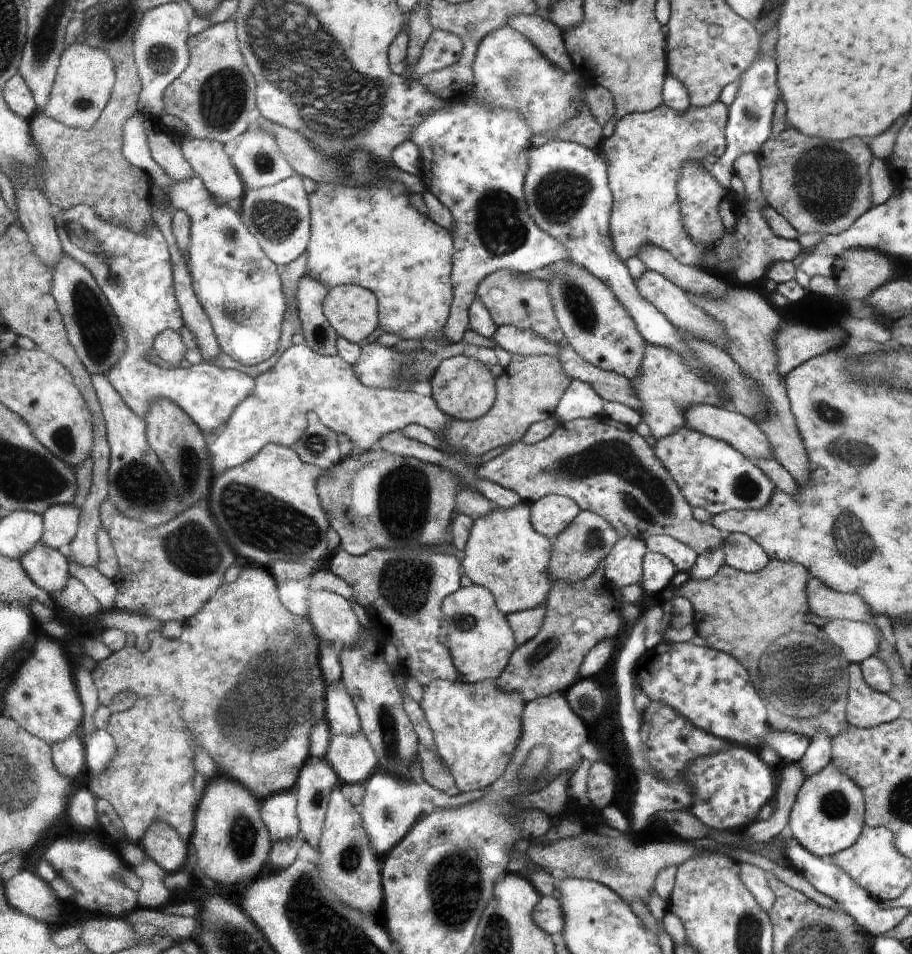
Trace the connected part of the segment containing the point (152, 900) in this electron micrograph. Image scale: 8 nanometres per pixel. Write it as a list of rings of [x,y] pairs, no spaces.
[[[147,855],[145,862],[136,870],[138,870],[138,876],[144,880],[144,890],[140,892],[142,904],[146,908],[166,908],[164,904],[167,904],[172,896],[172,892],[164,882],[165,877],[168,876],[167,871],[160,868],[160,864]]]

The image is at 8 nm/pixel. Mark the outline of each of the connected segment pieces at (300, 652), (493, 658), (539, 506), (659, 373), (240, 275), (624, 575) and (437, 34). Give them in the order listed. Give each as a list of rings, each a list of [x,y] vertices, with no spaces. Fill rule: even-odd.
[[[254,565],[254,566],[252,566],[252,567],[248,567],[248,568],[244,568],[244,569],[243,569],[243,570],[242,570],[242,574],[240,574],[240,578],[238,578],[238,580],[236,580],[236,582],[232,582],[232,583],[225,583],[225,584],[224,584],[224,585],[223,585],[223,586],[222,586],[222,587],[221,587],[221,588],[220,588],[220,590],[218,590],[218,592],[216,592],[216,594],[214,594],[214,596],[212,596],[212,597],[211,597],[211,598],[210,598],[210,600],[208,600],[208,602],[206,602],[206,604],[204,604],[204,608],[202,608],[202,610],[200,610],[200,612],[198,612],[198,614],[196,614],[196,616],[194,616],[194,618],[190,618],[190,620],[188,620],[188,622],[186,622],[186,623],[185,623],[185,624],[184,624],[184,630],[183,630],[183,632],[182,632],[182,635],[181,635],[181,636],[180,636],[180,638],[174,638],[174,639],[171,639],[171,638],[165,638],[165,637],[164,637],[164,634],[162,634],[162,632],[161,632],[161,630],[158,630],[158,631],[152,631],[152,632],[150,632],[150,634],[149,634],[149,639],[150,639],[150,641],[151,641],[151,642],[152,642],[152,643],[151,643],[151,646],[150,646],[150,648],[148,648],[148,650],[146,650],[146,651],[145,651],[145,652],[142,652],[142,650],[140,650],[140,648],[138,648],[138,636],[137,636],[137,635],[136,635],[136,634],[134,634],[134,633],[128,633],[128,643],[127,643],[127,646],[126,646],[126,648],[124,648],[124,649],[123,649],[123,650],[122,650],[122,651],[120,651],[120,652],[116,652],[116,653],[112,653],[112,655],[111,655],[111,656],[110,656],[110,657],[109,657],[109,658],[106,658],[106,660],[104,660],[104,661],[101,661],[101,662],[99,662],[99,663],[98,663],[98,666],[97,666],[97,667],[96,667],[96,668],[95,668],[95,669],[94,669],[94,673],[93,673],[93,674],[94,674],[94,675],[95,675],[95,682],[96,682],[96,686],[98,686],[98,687],[99,687],[99,692],[100,692],[100,702],[101,702],[101,705],[102,705],[102,706],[106,706],[106,707],[109,707],[109,706],[110,706],[110,705],[112,705],[112,703],[113,703],[113,702],[114,702],[114,699],[115,699],[115,698],[116,698],[116,696],[118,696],[118,694],[120,694],[120,693],[122,693],[122,692],[125,692],[125,691],[131,691],[131,692],[132,692],[132,693],[134,693],[134,694],[136,694],[136,695],[137,695],[137,696],[138,696],[138,700],[136,700],[136,704],[138,704],[138,706],[136,706],[136,708],[134,708],[134,706],[133,706],[133,707],[132,707],[132,710],[130,710],[130,708],[129,708],[129,709],[128,709],[128,712],[122,712],[122,714],[120,714],[120,712],[116,712],[116,713],[115,713],[115,714],[112,714],[112,715],[111,715],[111,721],[110,721],[110,722],[109,722],[109,723],[110,723],[110,724],[109,724],[109,729],[108,729],[108,730],[109,730],[109,732],[110,732],[110,733],[111,733],[111,734],[112,734],[112,735],[113,735],[113,736],[114,736],[114,739],[115,739],[115,740],[116,740],[116,741],[117,741],[117,744],[118,744],[118,752],[120,752],[120,754],[118,754],[118,758],[116,758],[116,762],[114,762],[114,764],[112,764],[112,766],[110,766],[110,770],[108,770],[108,772],[104,772],[104,774],[100,774],[100,776],[94,776],[94,775],[90,775],[90,776],[92,776],[92,784],[90,784],[90,789],[91,789],[91,790],[92,790],[92,792],[94,792],[94,794],[95,794],[95,795],[96,795],[96,796],[97,796],[97,797],[98,797],[98,798],[102,798],[102,799],[106,799],[106,800],[108,800],[108,801],[109,801],[109,802],[110,802],[110,803],[111,803],[111,804],[114,804],[114,806],[116,806],[116,810],[118,810],[118,814],[120,814],[120,816],[122,816],[122,818],[124,818],[124,820],[122,820],[122,823],[123,823],[123,824],[124,824],[124,834],[125,834],[125,836],[126,836],[126,840],[127,840],[127,841],[128,841],[128,842],[130,842],[130,843],[131,843],[131,844],[135,844],[135,845],[139,845],[139,846],[141,846],[141,845],[142,845],[142,842],[143,842],[143,840],[144,840],[144,839],[145,839],[145,838],[146,838],[146,837],[147,837],[147,834],[148,834],[148,830],[150,830],[150,829],[151,829],[151,828],[152,828],[152,826],[154,826],[154,825],[155,825],[155,824],[156,824],[156,822],[158,822],[158,820],[166,820],[166,822],[172,822],[172,826],[174,826],[174,828],[176,828],[176,830],[178,830],[178,832],[180,832],[180,836],[182,836],[182,838],[184,838],[184,840],[185,840],[185,842],[186,842],[186,843],[189,843],[189,844],[190,844],[190,843],[191,843],[191,841],[192,841],[192,840],[193,840],[193,835],[194,835],[194,834],[195,834],[195,827],[196,827],[196,820],[197,820],[197,814],[198,814],[198,813],[199,813],[199,807],[200,807],[200,806],[201,806],[201,802],[202,802],[202,800],[203,800],[203,795],[200,795],[200,794],[198,794],[198,792],[196,792],[196,790],[194,790],[194,778],[196,778],[196,764],[194,764],[194,756],[196,756],[196,744],[202,744],[202,746],[206,746],[206,750],[208,750],[208,752],[212,752],[212,758],[214,758],[214,760],[216,760],[216,762],[217,762],[217,764],[218,764],[218,766],[219,766],[219,768],[220,768],[220,769],[221,769],[221,771],[220,771],[220,773],[222,773],[222,774],[224,774],[224,775],[226,775],[226,776],[229,776],[229,777],[230,777],[230,778],[234,778],[234,780],[240,780],[240,782],[242,782],[242,783],[243,783],[243,784],[244,784],[244,786],[248,786],[248,790],[250,790],[250,791],[251,791],[251,792],[252,792],[252,794],[254,794],[254,795],[255,795],[255,796],[256,796],[256,798],[260,798],[260,800],[261,800],[261,801],[264,801],[264,800],[265,800],[265,799],[267,799],[267,798],[270,798],[270,797],[271,797],[271,796],[272,796],[272,795],[274,795],[274,794],[280,794],[280,793],[283,793],[283,792],[286,792],[286,790],[291,790],[291,789],[293,789],[293,788],[294,788],[294,787],[295,787],[295,785],[296,785],[296,782],[297,782],[297,781],[298,781],[298,779],[299,779],[299,773],[300,773],[300,770],[301,770],[301,769],[302,769],[302,767],[303,767],[303,766],[304,766],[304,765],[305,765],[305,764],[306,764],[306,763],[307,763],[307,762],[308,762],[308,760],[309,760],[309,759],[311,759],[311,757],[310,757],[310,753],[311,753],[311,750],[310,750],[310,749],[311,749],[311,738],[310,738],[310,737],[311,737],[311,730],[312,730],[312,729],[313,729],[313,728],[314,728],[314,727],[315,727],[315,722],[316,722],[316,720],[318,720],[318,719],[323,719],[323,718],[325,718],[325,717],[326,717],[326,707],[327,707],[327,704],[326,704],[326,693],[327,693],[327,688],[328,688],[328,686],[327,686],[327,682],[324,682],[324,672],[322,672],[322,668],[320,668],[320,652],[322,652],[322,656],[323,656],[323,651],[322,651],[322,650],[321,650],[321,646],[322,646],[322,643],[321,643],[321,642],[320,642],[320,634],[316,634],[316,630],[315,630],[315,628],[314,628],[314,627],[312,627],[312,624],[311,624],[311,623],[310,623],[310,622],[308,622],[308,617],[304,617],[304,618],[298,618],[298,616],[294,616],[294,614],[290,614],[290,612],[288,612],[288,610],[287,610],[287,608],[286,608],[286,607],[284,607],[284,606],[283,606],[283,602],[282,602],[282,600],[281,600],[281,599],[280,599],[280,598],[279,598],[279,592],[278,592],[278,583],[277,583],[277,582],[276,582],[276,581],[275,581],[275,580],[274,580],[274,577],[273,577],[273,576],[271,576],[271,575],[270,575],[270,573],[269,573],[269,571],[268,571],[268,570],[267,570],[267,569],[265,569],[265,568],[260,568],[260,567],[258,567],[258,566],[256,566],[256,565]]]
[[[472,584],[456,590],[443,605],[443,634],[448,636],[452,659],[464,676],[465,683],[496,681],[510,664],[518,644],[515,632],[496,607],[495,596],[484,586]]]
[[[548,494],[531,505],[532,527],[552,540],[563,533],[581,512],[574,499],[558,494]]]
[[[647,344],[640,374],[634,380],[630,380],[635,395],[643,403],[639,411],[642,422],[648,425],[654,440],[671,437],[672,434],[676,434],[676,430],[685,426],[686,410],[692,406],[712,405],[722,409],[732,407],[720,398],[718,390],[714,390],[714,386],[708,380],[704,380],[696,370],[690,370],[682,361],[683,359],[674,350]]]
[[[143,113],[130,118],[124,132],[124,152],[128,158],[166,186],[171,191],[175,208],[186,210],[192,218],[190,266],[196,295],[212,320],[223,352],[245,366],[266,361],[280,344],[280,330],[285,325],[289,307],[282,296],[276,266],[268,260],[270,256],[262,252],[263,248],[248,231],[240,206],[216,202],[216,196],[199,175],[188,182],[172,180],[172,176],[154,159]]]
[[[619,538],[597,568],[616,587],[640,584],[643,581],[643,559],[647,552],[642,539]]]
[[[433,29],[426,39],[420,58],[410,66],[410,72],[418,81],[422,76],[456,64],[462,49],[458,35],[447,30]]]

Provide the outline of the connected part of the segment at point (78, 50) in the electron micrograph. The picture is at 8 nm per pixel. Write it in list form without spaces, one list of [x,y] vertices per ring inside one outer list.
[[[76,42],[63,55],[51,102],[43,114],[70,128],[92,130],[114,98],[117,86],[116,62],[108,50]]]

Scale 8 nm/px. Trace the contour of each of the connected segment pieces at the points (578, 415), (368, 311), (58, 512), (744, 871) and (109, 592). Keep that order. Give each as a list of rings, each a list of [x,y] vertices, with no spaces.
[[[571,380],[571,387],[563,395],[554,416],[561,424],[596,418],[603,416],[604,404],[605,401],[590,388],[590,384]]]
[[[339,285],[327,294],[323,314],[338,337],[359,343],[378,328],[377,297],[357,285]]]
[[[74,503],[52,506],[44,516],[44,539],[46,546],[54,550],[66,551],[79,537],[83,512]]]
[[[739,862],[739,870],[744,886],[755,896],[760,907],[766,912],[771,910],[775,905],[775,892],[771,890],[770,874],[754,864],[744,862]]]
[[[71,562],[71,574],[84,582],[84,586],[100,600],[105,611],[117,608],[120,588],[114,578],[106,577],[98,567],[84,566],[80,562]]]

